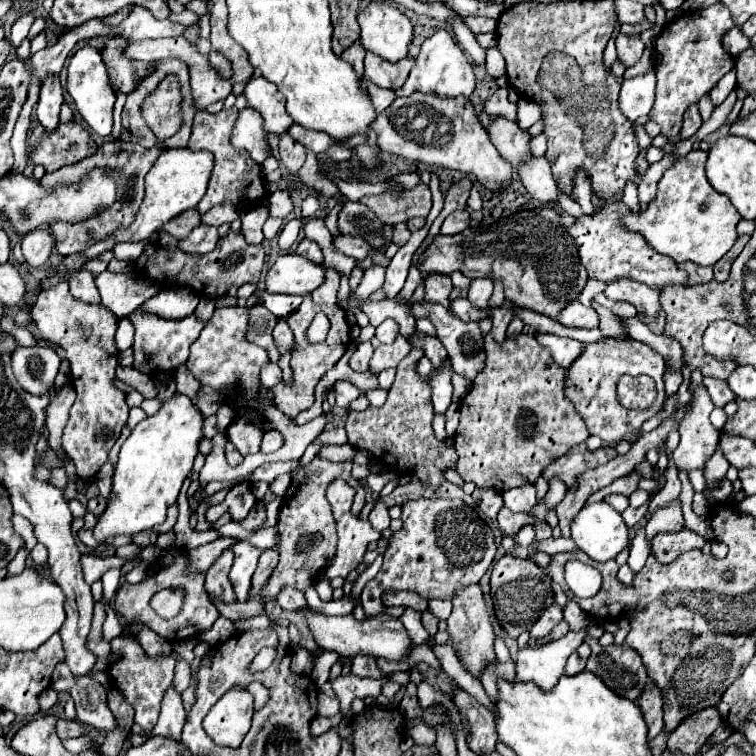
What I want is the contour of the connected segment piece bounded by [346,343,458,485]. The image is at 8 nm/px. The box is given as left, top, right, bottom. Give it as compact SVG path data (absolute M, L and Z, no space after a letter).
M410 343L410 353L400 361L396 381L388 391L384 407L368 407L364 411L350 411L346 419L348 441L354 449L368 449L370 457L384 467L396 467L398 471L418 477L422 483L440 485L444 481L444 469L456 465L456 451L446 443L438 441L432 431L434 407L432 407L432 389L428 387L430 377L422 377L416 371L416 363L424 357L420 347Z

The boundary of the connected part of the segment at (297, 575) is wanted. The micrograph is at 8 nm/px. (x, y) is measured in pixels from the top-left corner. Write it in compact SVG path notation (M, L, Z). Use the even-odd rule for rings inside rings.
M314 457L308 465L300 465L300 461L276 461L276 463L264 463L262 467L254 470L252 482L264 481L270 484L278 475L292 475L292 483L282 497L280 517L278 517L278 531L280 531L280 563L274 569L270 581L264 585L262 599L274 601L282 587L294 587L300 591L306 591L308 585L314 583L318 573L326 569L336 553L336 521L332 517L330 503L326 501L326 487L334 479L344 479L348 485L352 485L356 491L356 499L352 505L352 515L360 515L364 507L364 495L366 489L360 481L352 479L350 475L352 461L328 461L322 457Z

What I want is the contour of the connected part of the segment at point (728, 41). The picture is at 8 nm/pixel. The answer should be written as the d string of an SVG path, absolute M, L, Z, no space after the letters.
M732 27L732 29L724 35L722 45L724 45L724 49L734 57L737 57L742 51L751 46L750 39L746 37L738 27Z

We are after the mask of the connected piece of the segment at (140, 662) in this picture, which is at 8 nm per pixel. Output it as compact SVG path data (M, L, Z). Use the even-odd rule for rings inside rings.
M134 637L112 639L112 651L122 655L122 659L118 663L112 663L108 669L112 675L112 685L118 687L122 691L124 699L134 707L134 711L136 711L134 721L146 733L150 733L152 727L156 725L158 715L160 715L160 703L164 697L164 691L170 687L172 677L174 677L174 659L172 657L166 657L166 659L148 657Z

